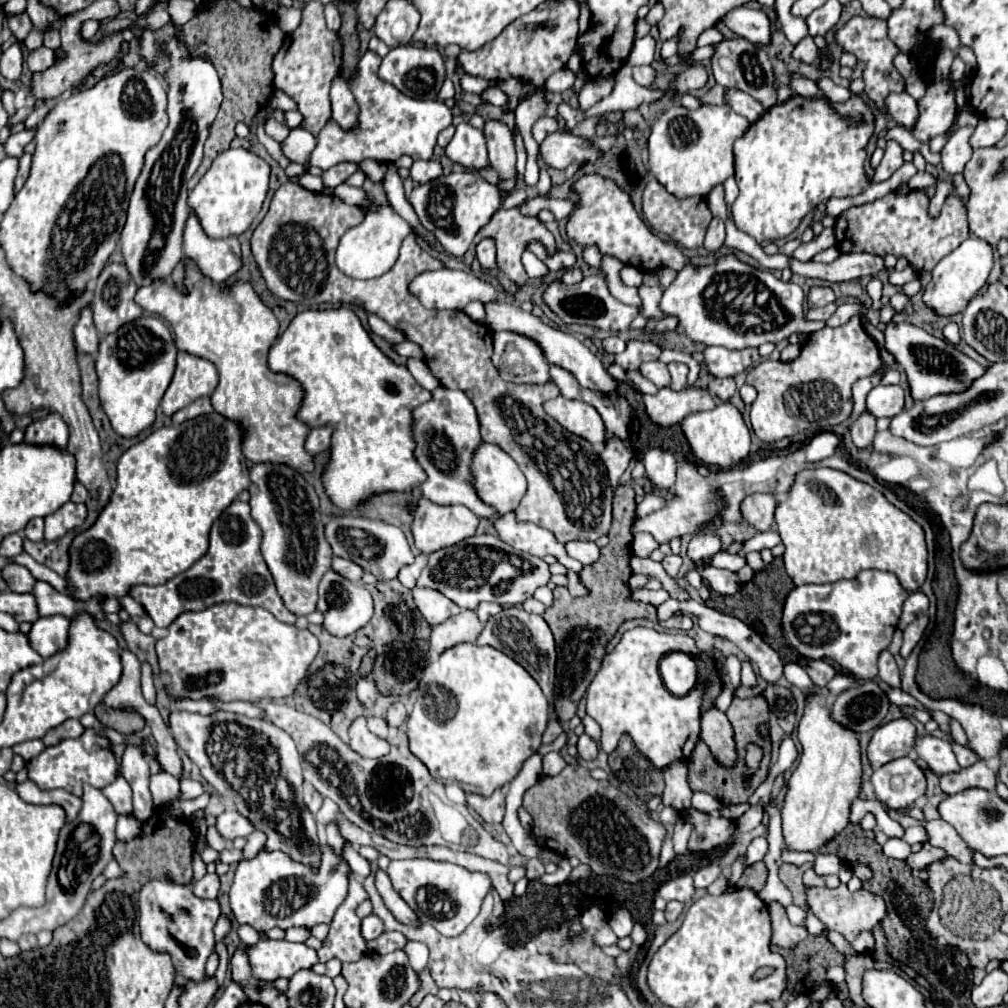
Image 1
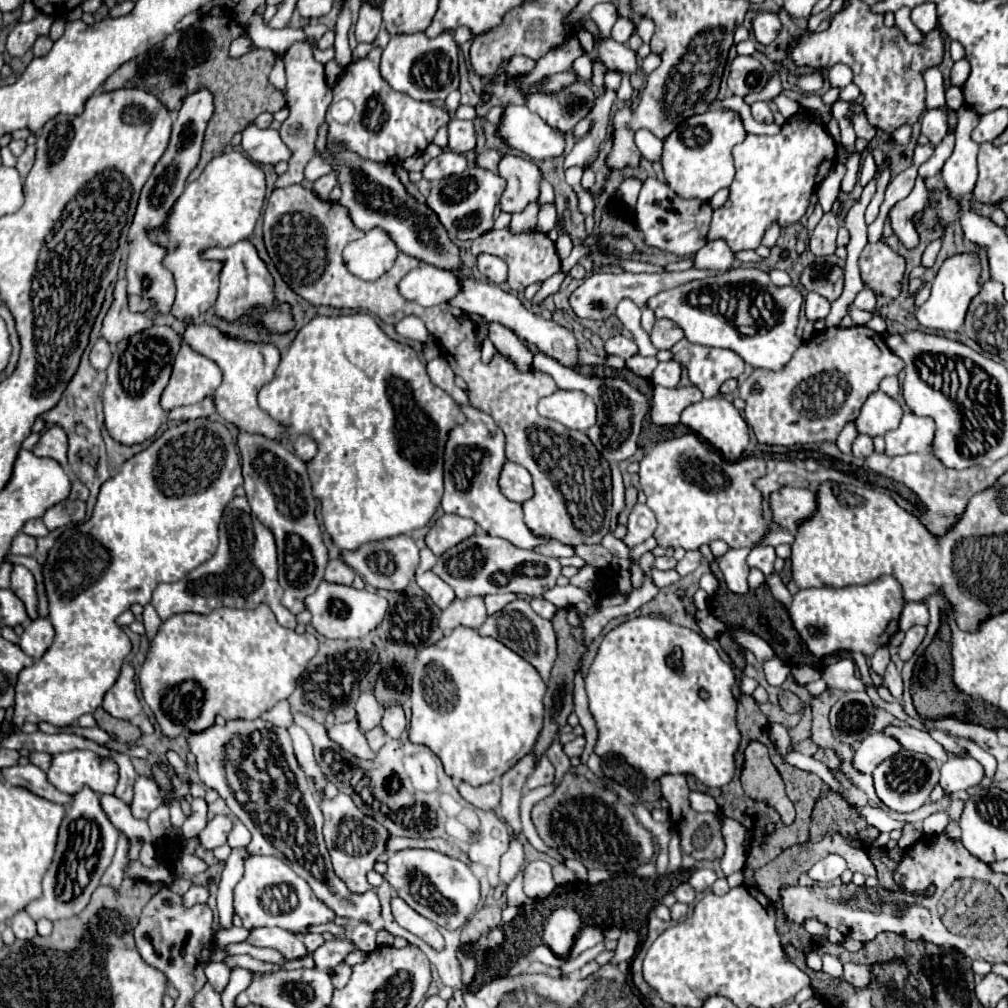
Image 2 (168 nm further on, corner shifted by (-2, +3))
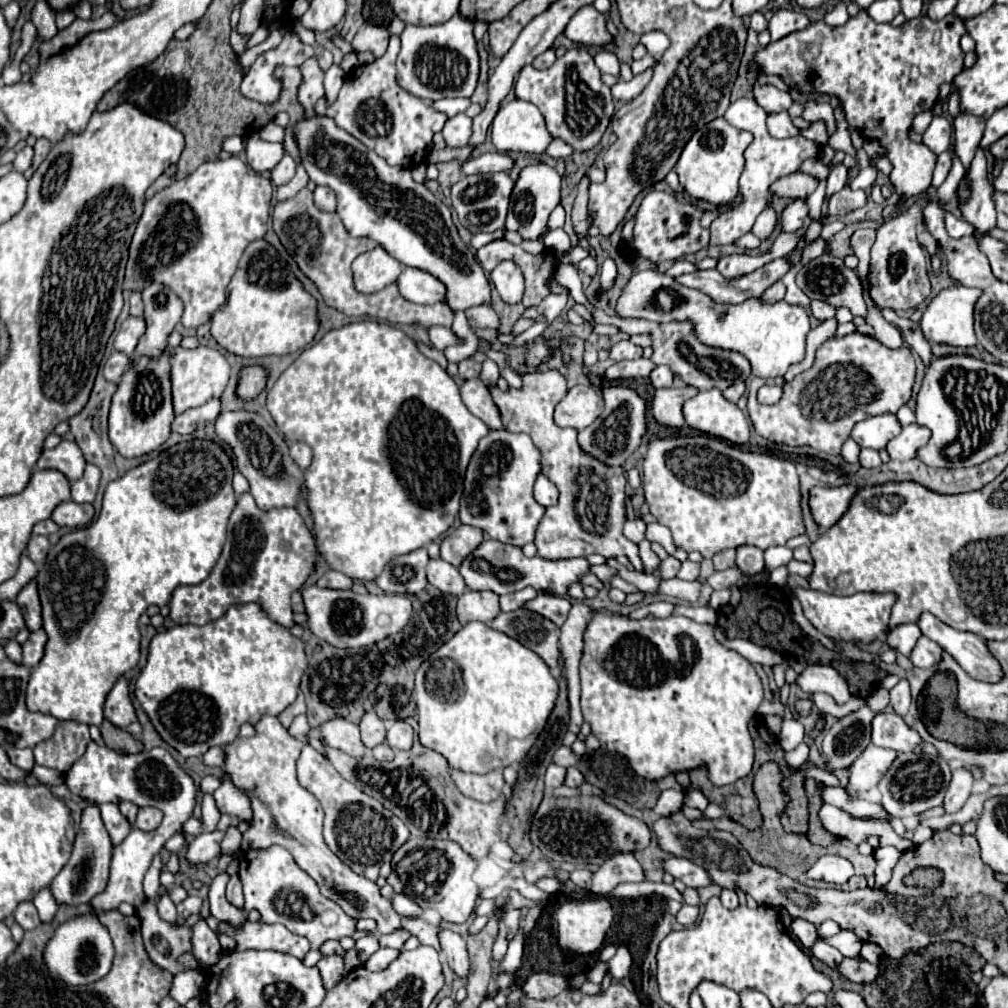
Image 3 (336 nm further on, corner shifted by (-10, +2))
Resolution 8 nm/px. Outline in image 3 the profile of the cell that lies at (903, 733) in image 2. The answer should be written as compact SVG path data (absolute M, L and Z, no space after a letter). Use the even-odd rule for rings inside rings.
M878 713L872 719L872 743L878 747L894 749L898 753L906 753L922 743L922 737L910 729L900 715Z

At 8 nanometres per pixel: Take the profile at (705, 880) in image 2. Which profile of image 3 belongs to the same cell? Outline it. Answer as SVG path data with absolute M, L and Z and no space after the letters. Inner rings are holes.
M668 857L668 859L664 859L662 861L662 869L666 873L670 873L674 879L680 879L686 887L698 889L698 887L706 887L706 885L712 883L708 873L702 867L694 865L688 859L682 859L682 857Z

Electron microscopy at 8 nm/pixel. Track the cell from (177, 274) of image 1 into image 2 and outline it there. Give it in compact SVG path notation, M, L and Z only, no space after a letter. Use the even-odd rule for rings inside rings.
M230 150L214 158L198 180L190 182L178 198L164 228L152 230L150 238L168 248L164 258L166 268L176 280L176 300L172 314L184 322L198 318L218 298L218 272L220 262L200 260L200 252L210 246L232 246L246 240L260 218L264 204L264 172L258 164L250 162L240 150Z

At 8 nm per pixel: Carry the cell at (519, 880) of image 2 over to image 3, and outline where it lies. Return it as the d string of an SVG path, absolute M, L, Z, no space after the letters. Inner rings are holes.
M508 909L506 915L504 915L504 925L506 925L506 929L508 929L508 935L506 935L508 941L512 941L512 937L516 935L516 931L518 931L518 921L520 921L520 911L518 911L518 909Z

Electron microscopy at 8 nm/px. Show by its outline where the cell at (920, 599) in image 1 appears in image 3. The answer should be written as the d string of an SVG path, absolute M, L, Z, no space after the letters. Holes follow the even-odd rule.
M922 613L918 625L922 633L954 657L970 677L986 683L998 683L998 679L1002 679L1002 667L998 659L990 655L986 641L980 635L956 631L930 613Z

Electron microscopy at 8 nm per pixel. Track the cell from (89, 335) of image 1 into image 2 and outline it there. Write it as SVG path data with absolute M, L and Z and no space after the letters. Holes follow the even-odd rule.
M100 336L100 338L94 342L92 350L90 350L90 362L92 362L94 368L98 368L98 370L106 370L106 366L110 364L110 358L112 358L110 344Z

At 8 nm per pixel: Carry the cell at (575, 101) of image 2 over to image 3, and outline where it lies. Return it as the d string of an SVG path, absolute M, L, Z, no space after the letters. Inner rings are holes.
M582 45L568 49L566 55L556 59L554 65L544 71L534 69L532 65L522 67L514 85L514 93L518 99L534 103L546 119L546 129L550 135L554 139L562 139L574 151L594 149L614 115L610 87L602 83L600 69L594 65L588 49Z

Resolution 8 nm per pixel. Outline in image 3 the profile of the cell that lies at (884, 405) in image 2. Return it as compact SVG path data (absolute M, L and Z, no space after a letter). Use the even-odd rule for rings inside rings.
M878 415L878 417L868 417L860 423L854 425L850 437L860 445L868 449L884 449L890 439L894 439L900 433L900 423L894 415Z

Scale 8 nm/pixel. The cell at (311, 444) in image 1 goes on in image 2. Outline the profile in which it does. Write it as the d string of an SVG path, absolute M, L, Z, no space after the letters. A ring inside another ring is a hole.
M306 434L294 438L294 448L296 448L296 454L298 454L304 462L312 460L314 454L318 452L318 444L314 442L314 438L310 438L310 436L306 436Z

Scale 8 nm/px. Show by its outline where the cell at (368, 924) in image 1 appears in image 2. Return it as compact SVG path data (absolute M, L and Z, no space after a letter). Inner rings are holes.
M360 922L354 926L354 930L350 932L350 940L356 944L358 950L364 950L364 952L372 952L376 948L376 930L366 924L366 922Z

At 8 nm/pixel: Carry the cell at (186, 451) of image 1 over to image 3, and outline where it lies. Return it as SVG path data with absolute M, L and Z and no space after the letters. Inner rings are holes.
M190 441L190 443L178 443L166 451L162 451L158 457L138 465L136 469L130 469L126 475L122 475L120 479L112 481L106 491L104 491L104 503L102 503L102 511L100 517L90 523L88 527L82 527L78 531L72 531L68 535L64 535L50 551L48 557L42 565L42 569L36 575L36 585L38 585L38 593L40 593L40 603L42 603L42 627L48 635L46 641L46 649L44 649L44 657L40 659L40 663L32 669L30 675L30 683L28 683L28 691L26 691L26 705L30 711L40 711L46 715L52 715L56 719L72 719L84 725L96 725L100 727L104 721L104 713L102 713L102 705L106 701L108 691L114 687L114 683L118 681L118 677L122 677L124 673L128 673L132 667L136 667L138 659L140 659L140 631L138 631L138 619L142 613L146 613L146 609L150 605L166 605L172 599L172 593L176 587L180 585L198 585L202 583L212 567L216 565L220 553L222 553L222 545L226 539L226 525L228 525L228 517L236 505L236 495L232 491L232 475L234 475L234 467L230 457L226 455L226 451L212 443L212 441Z

